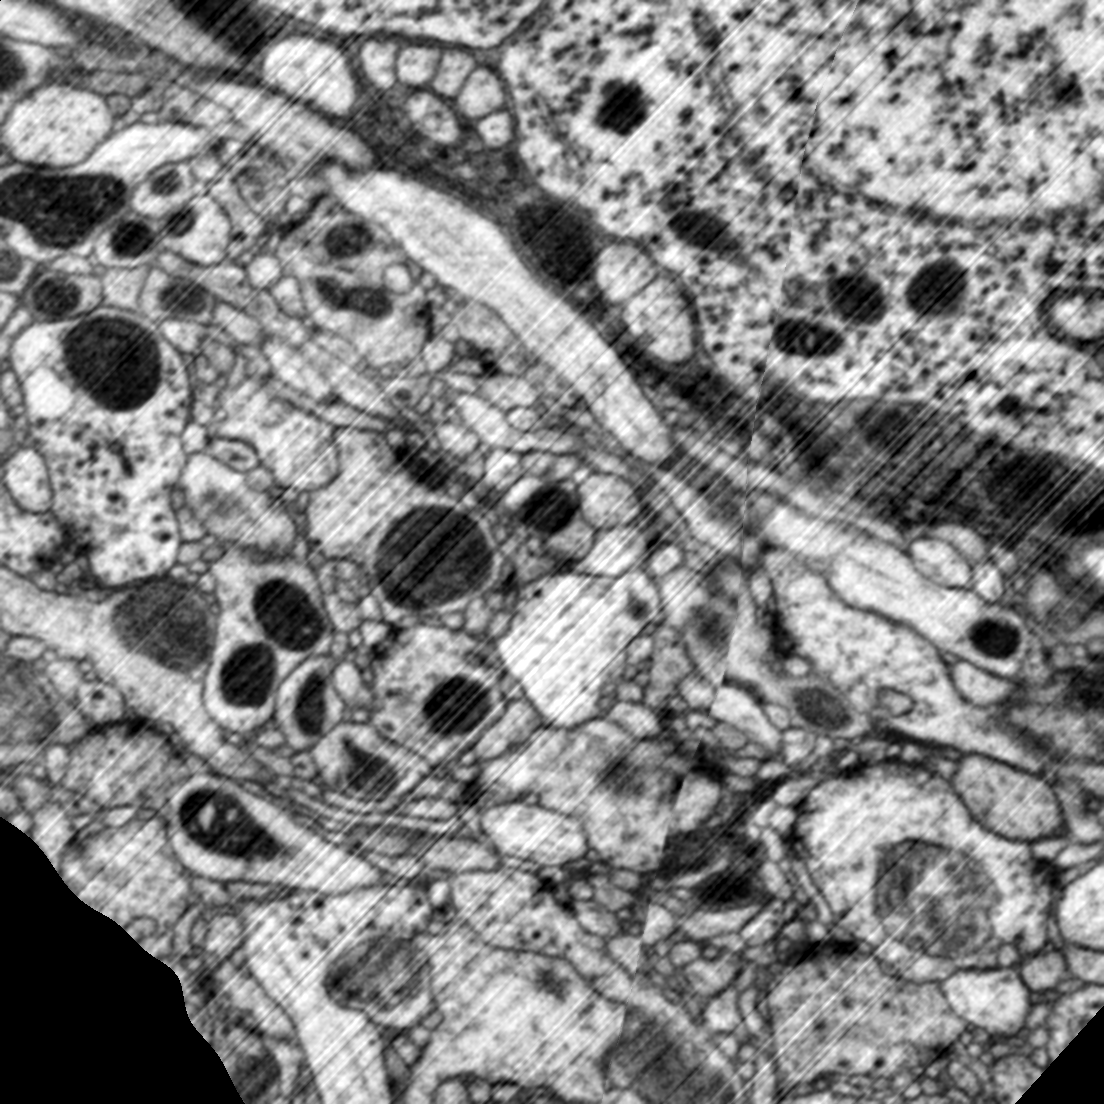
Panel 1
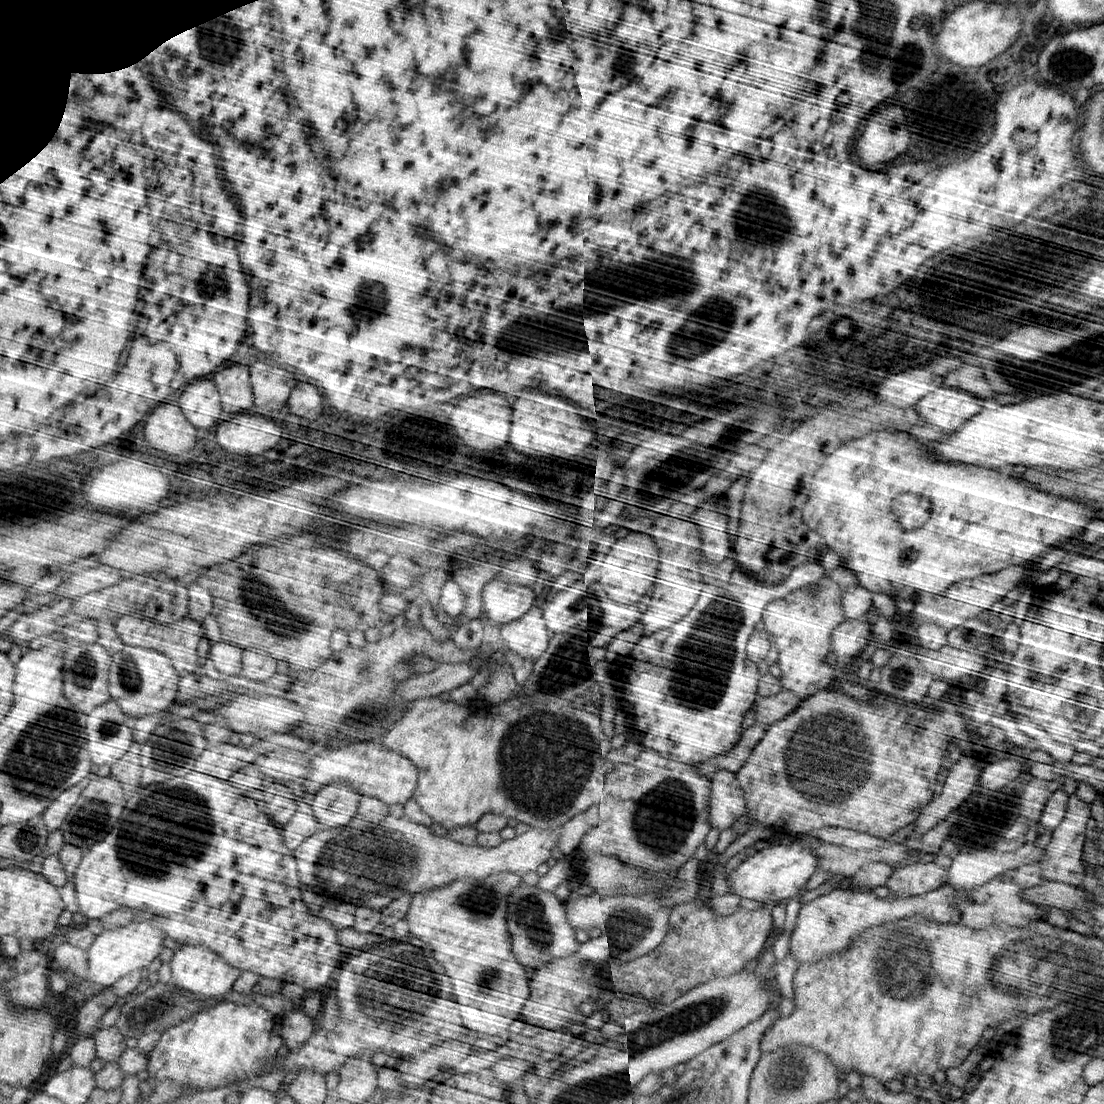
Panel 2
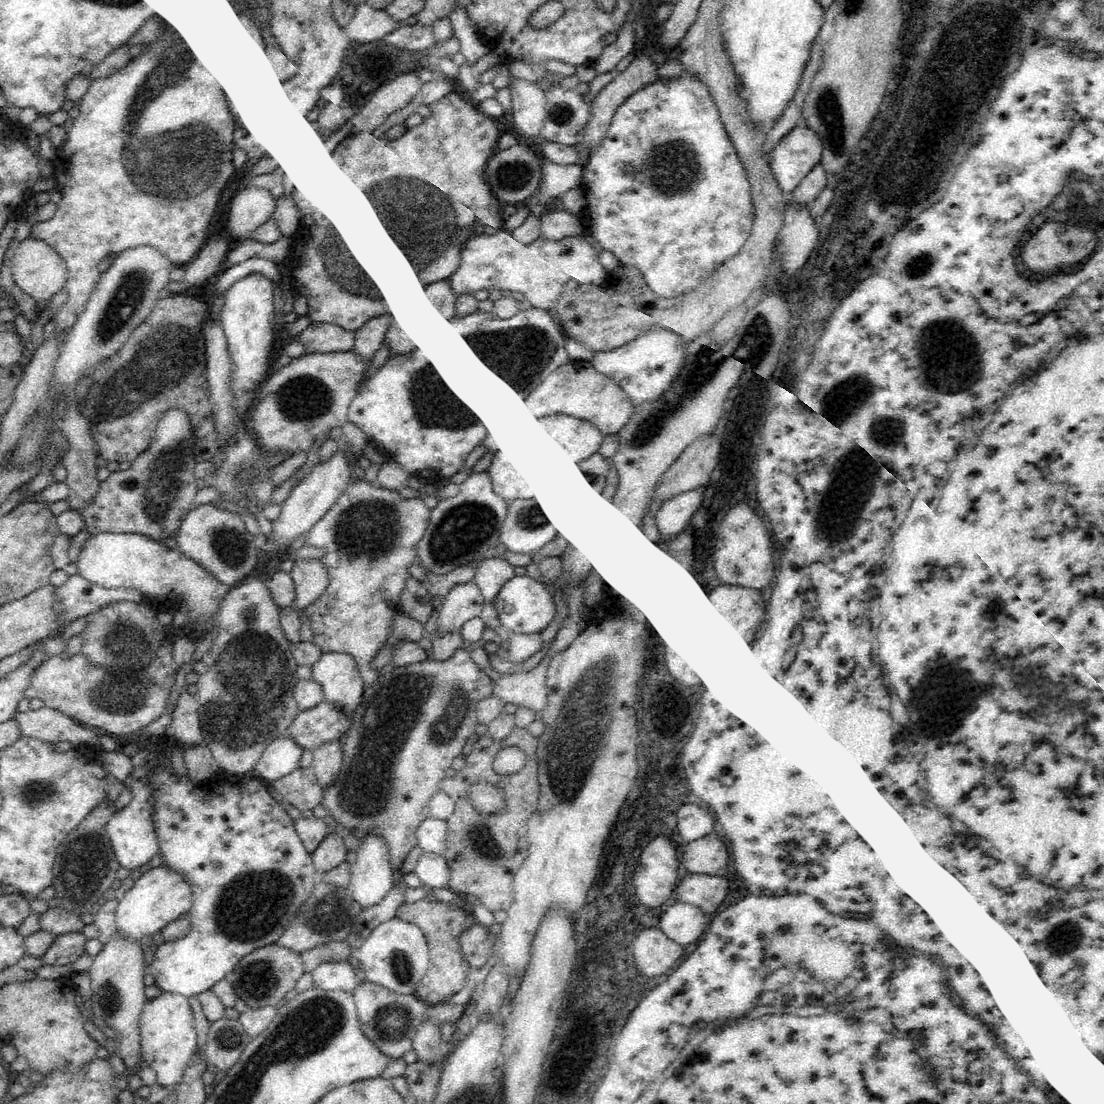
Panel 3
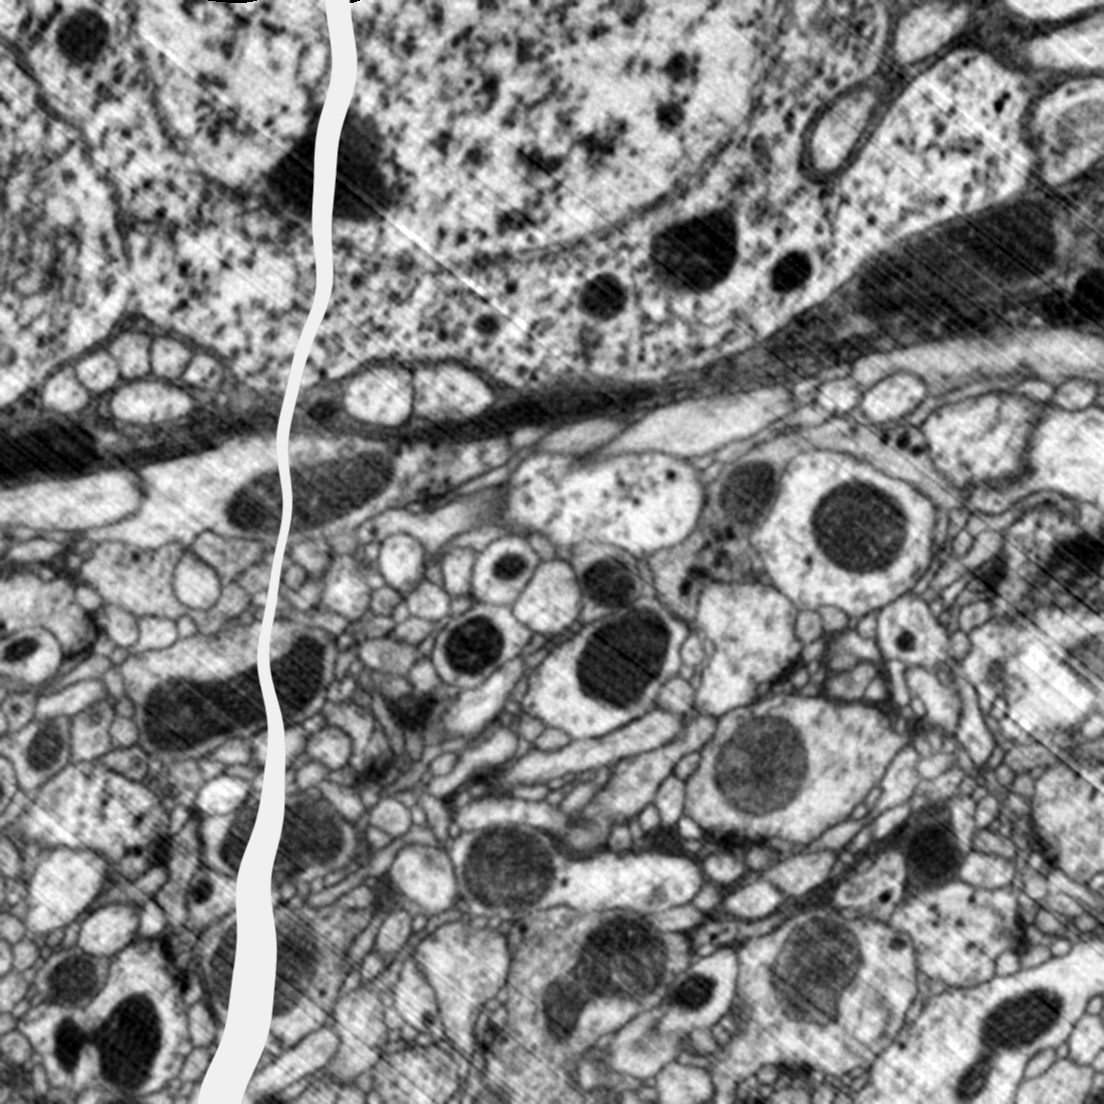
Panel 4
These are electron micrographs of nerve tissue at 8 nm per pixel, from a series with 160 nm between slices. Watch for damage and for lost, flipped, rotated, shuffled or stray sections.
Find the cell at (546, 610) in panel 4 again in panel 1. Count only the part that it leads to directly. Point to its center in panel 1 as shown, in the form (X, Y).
(605, 501)

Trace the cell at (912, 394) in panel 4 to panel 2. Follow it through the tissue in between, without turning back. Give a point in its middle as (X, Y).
(947, 409)

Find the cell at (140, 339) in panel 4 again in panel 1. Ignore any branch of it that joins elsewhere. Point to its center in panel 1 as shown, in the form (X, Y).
(456, 65)

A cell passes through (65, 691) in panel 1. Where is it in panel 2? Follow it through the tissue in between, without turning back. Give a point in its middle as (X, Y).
(357, 1079)

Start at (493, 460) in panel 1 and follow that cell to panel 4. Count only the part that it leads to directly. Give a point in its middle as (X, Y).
(428, 601)

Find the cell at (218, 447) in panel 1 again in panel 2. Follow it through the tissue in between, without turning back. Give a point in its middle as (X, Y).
(336, 804)

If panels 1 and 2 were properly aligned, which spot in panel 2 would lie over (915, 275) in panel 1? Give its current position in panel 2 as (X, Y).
(723, 219)

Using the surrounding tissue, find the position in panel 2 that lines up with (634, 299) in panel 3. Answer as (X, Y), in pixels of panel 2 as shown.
(797, 542)

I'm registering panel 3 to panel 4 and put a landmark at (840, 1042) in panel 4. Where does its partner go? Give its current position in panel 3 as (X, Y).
(104, 128)

